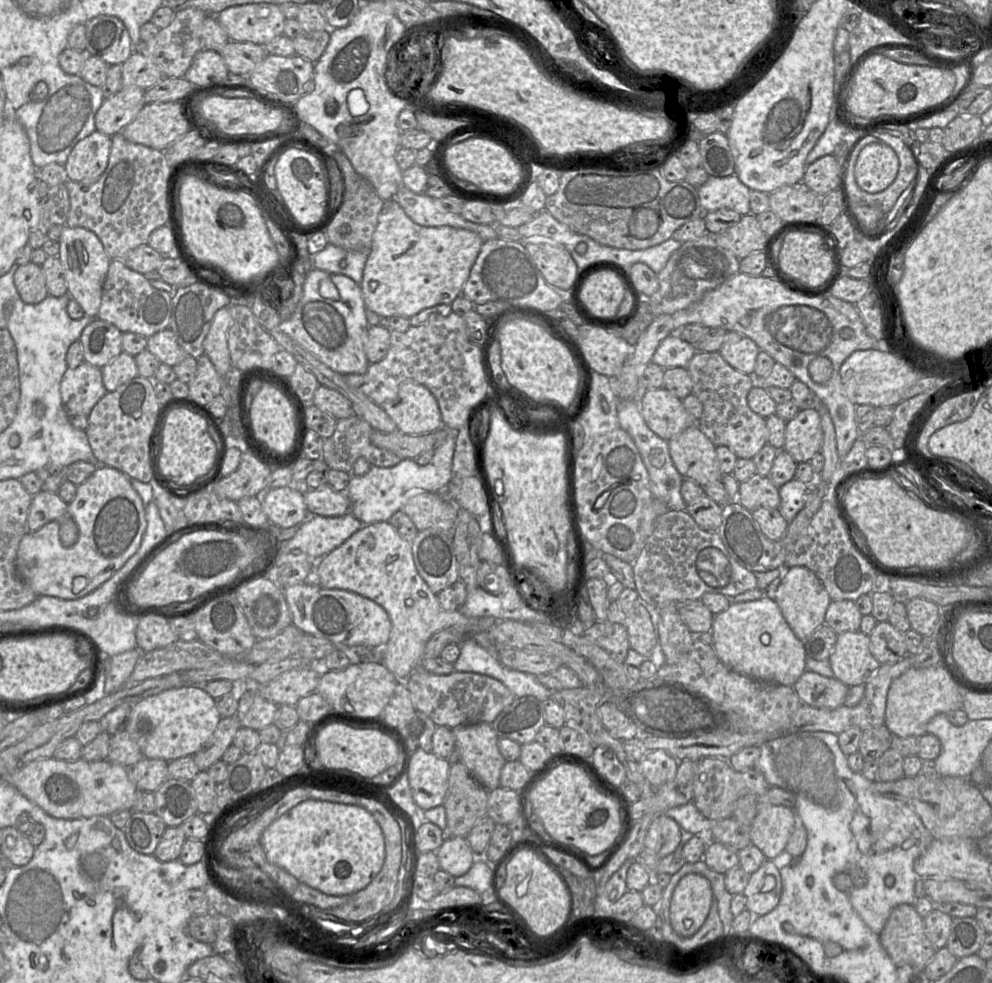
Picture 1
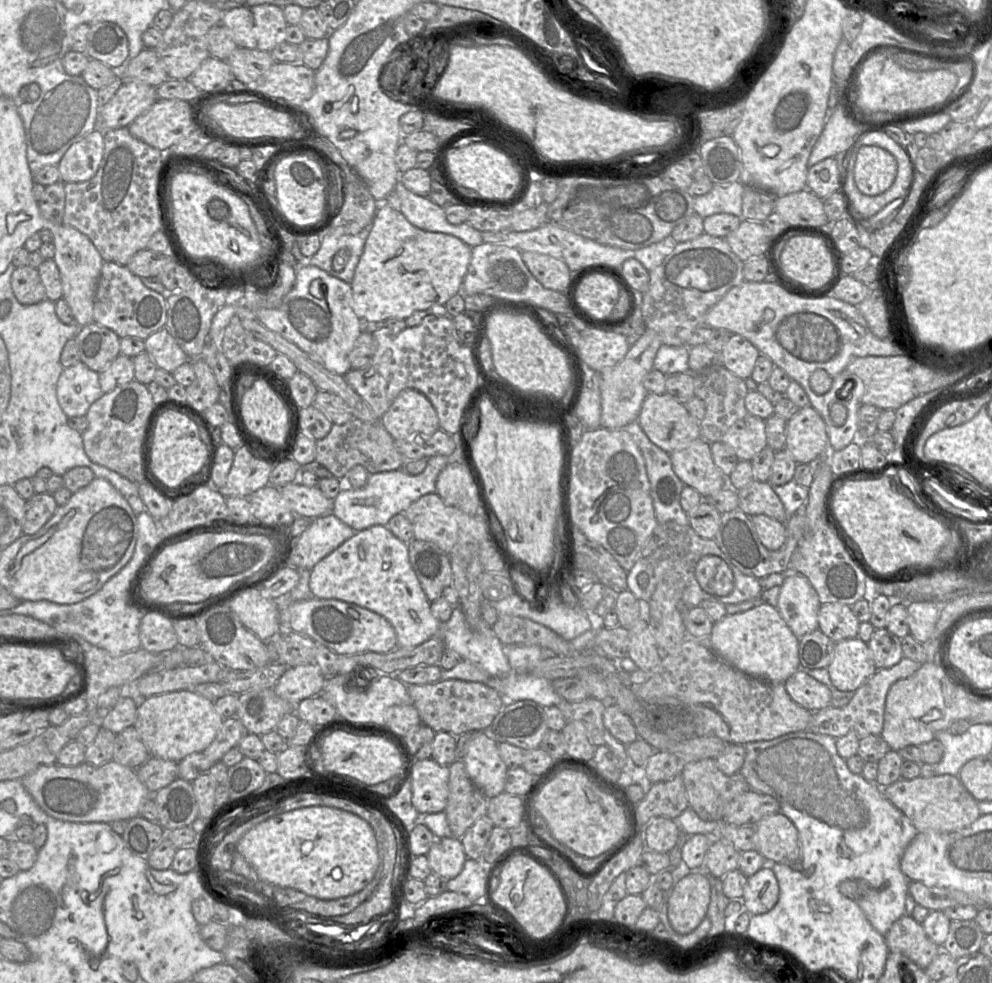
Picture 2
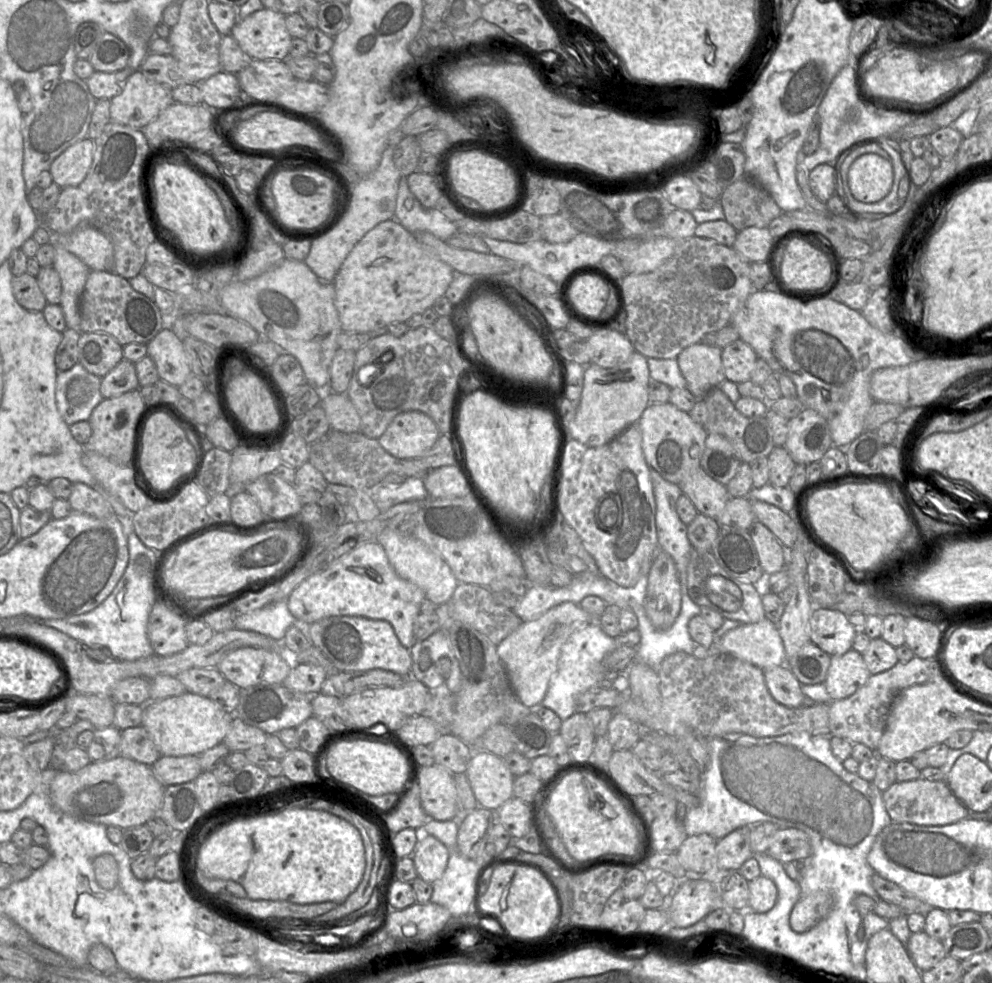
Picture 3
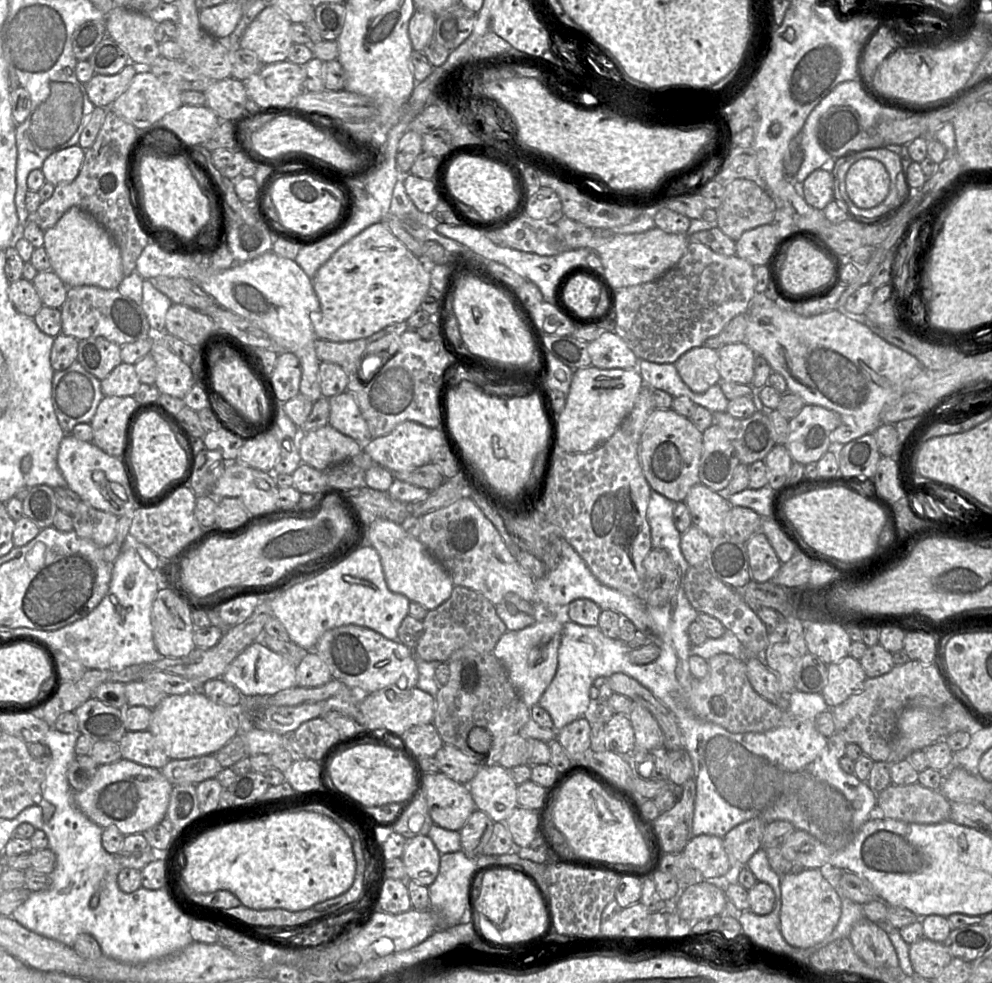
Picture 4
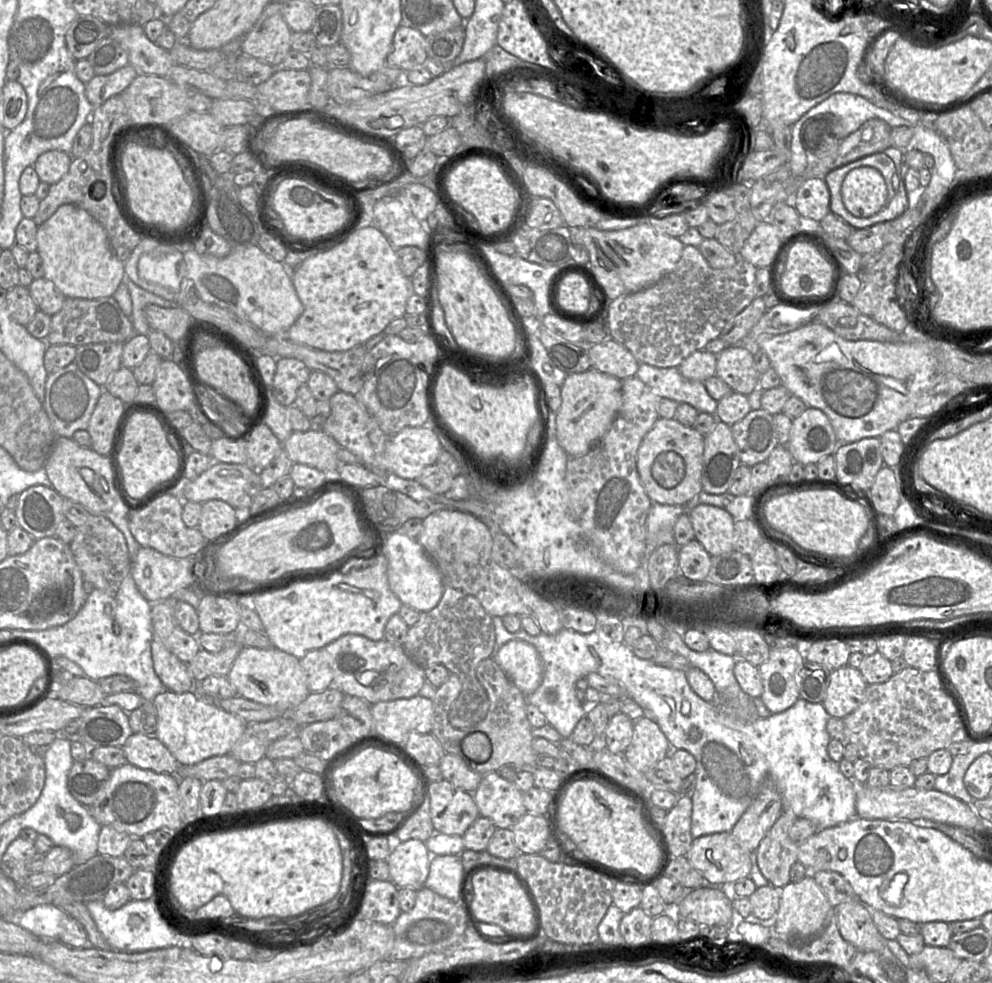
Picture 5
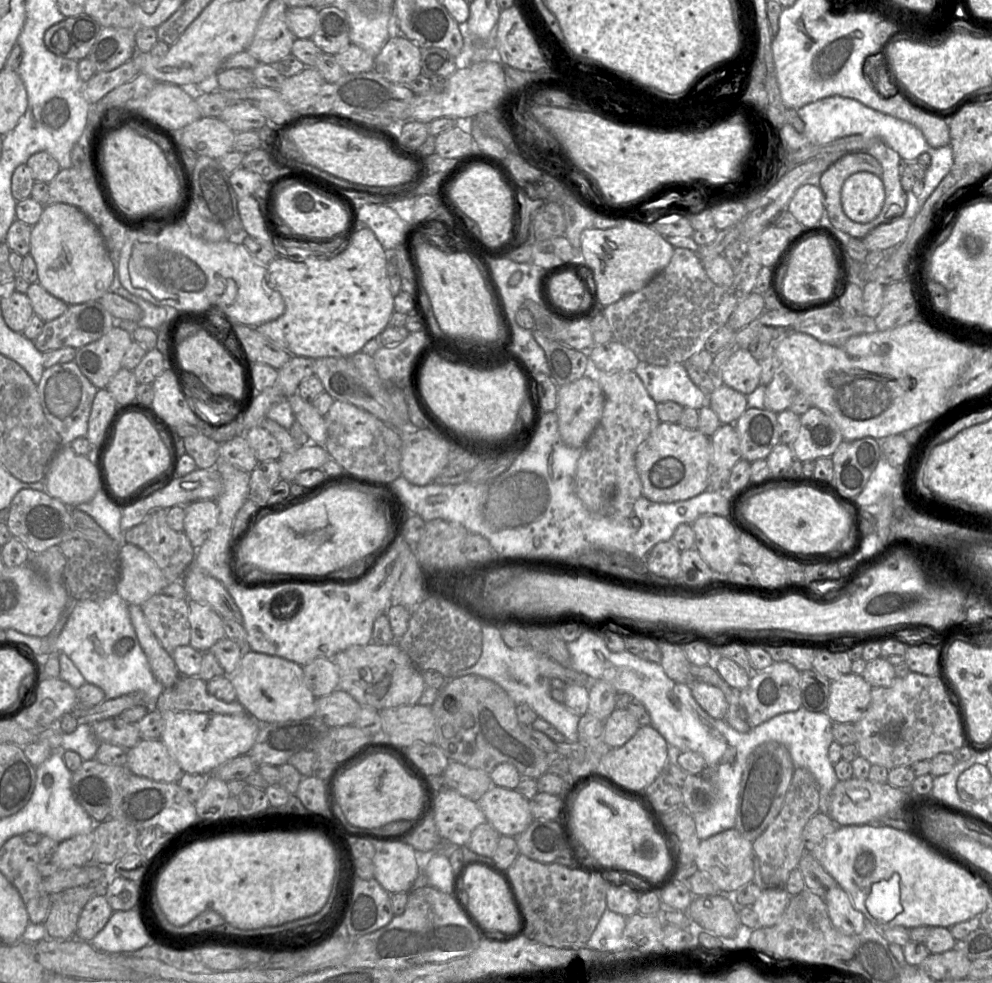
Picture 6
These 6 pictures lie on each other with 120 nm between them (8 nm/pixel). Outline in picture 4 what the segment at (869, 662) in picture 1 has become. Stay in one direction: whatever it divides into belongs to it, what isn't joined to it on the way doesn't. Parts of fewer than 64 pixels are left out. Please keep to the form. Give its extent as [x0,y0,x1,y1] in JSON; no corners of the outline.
[821,655,866,708]

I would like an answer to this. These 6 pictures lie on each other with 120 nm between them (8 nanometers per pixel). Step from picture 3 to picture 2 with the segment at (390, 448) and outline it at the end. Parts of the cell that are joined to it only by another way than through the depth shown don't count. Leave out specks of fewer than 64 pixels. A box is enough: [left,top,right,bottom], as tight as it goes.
[380,388,440,440]

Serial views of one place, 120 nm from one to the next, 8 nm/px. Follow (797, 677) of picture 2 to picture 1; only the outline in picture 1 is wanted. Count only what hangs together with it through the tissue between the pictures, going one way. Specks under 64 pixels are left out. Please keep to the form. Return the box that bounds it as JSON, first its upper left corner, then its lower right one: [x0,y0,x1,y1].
[792,670,848,708]

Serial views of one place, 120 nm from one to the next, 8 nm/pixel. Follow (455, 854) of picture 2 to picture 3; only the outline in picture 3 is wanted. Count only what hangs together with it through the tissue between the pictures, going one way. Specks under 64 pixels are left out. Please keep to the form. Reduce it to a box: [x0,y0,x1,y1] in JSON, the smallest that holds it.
[412,835,451,883]

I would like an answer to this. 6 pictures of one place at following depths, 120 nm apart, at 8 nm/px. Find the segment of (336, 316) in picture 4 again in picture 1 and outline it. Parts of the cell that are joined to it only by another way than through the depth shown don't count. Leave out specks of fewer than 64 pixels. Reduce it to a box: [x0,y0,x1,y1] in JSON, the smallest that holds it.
[360,200,483,319]

